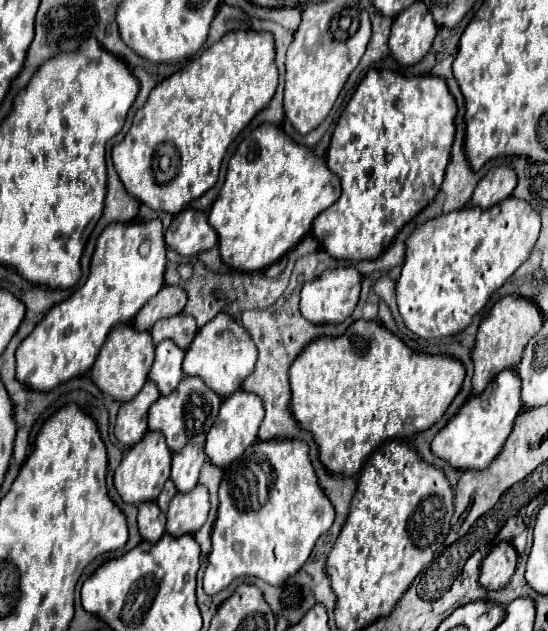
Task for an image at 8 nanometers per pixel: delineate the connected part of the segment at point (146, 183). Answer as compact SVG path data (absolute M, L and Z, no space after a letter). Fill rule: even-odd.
M232 31L192 59L184 69L158 83L146 105L134 115L130 131L112 149L112 161L124 189L154 211L178 215L188 203L202 197L218 179L220 163L234 137L262 111L276 93L278 69L274 63L274 37L258 31Z

